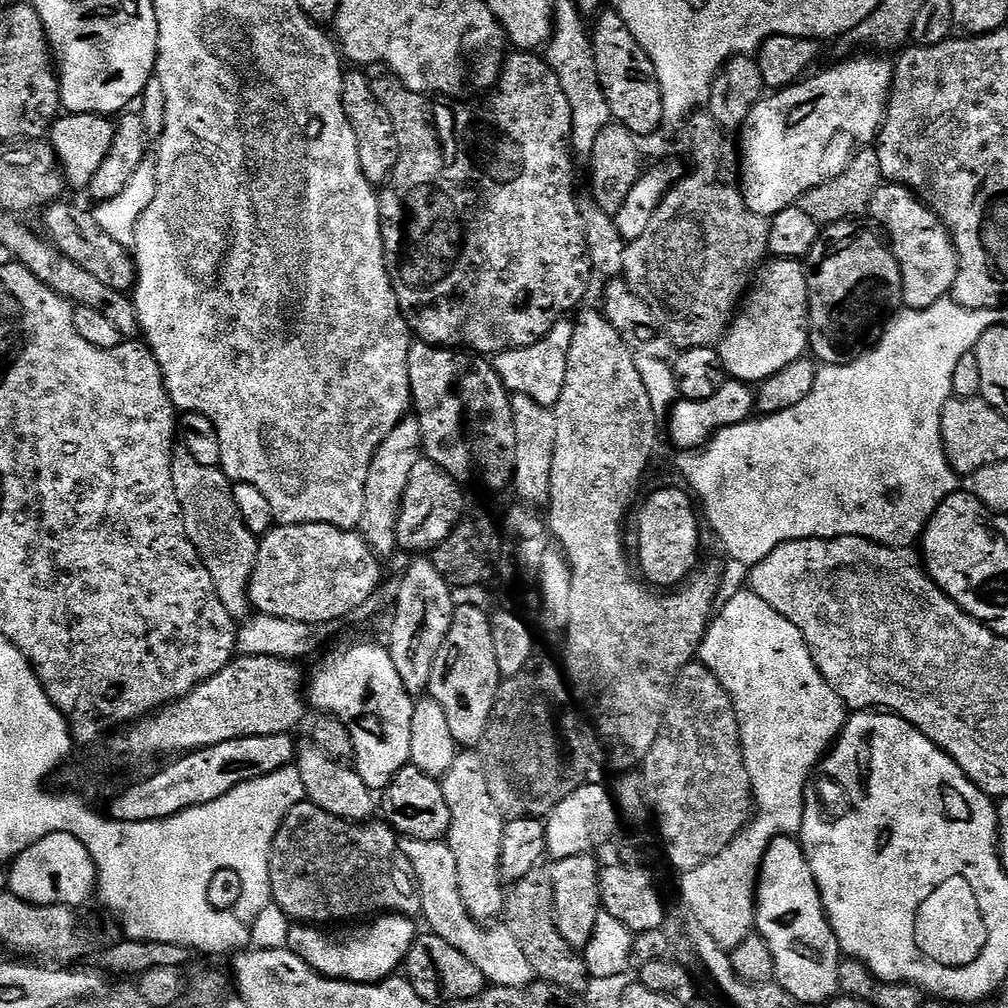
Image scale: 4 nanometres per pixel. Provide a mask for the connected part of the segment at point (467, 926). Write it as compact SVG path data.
M400 836L400 849L412 867L416 878L416 891L420 894L422 919L438 938L446 938L454 950L462 950L478 970L482 970L485 981L498 988L524 988L533 983L534 975L518 941L502 922L481 926L463 905L458 888L458 869L453 851L444 840L419 840Z

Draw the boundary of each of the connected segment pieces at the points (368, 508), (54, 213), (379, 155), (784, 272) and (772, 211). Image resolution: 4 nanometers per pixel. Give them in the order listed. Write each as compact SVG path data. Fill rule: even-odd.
M409 414L398 422L398 426L394 426L394 430L390 430L390 434L386 434L370 462L370 470L366 470L366 502L362 502L362 518L358 531L373 552L381 558L387 558L392 551L397 551L396 523L402 498L410 482L410 470L414 470L423 452L424 435L419 419Z
M53 202L43 209L47 235L62 255L78 262L82 270L94 274L105 286L119 292L131 293L136 287L136 261L133 253L125 245L118 243L106 230L102 230L99 215L95 211L87 212L76 204Z
M364 70L345 71L342 82L341 104L346 110L346 118L354 130L354 138L358 142L358 162L362 166L362 174L373 186L380 186L392 175L396 168L398 145L396 143L396 127L390 118L386 106L378 102L372 89L372 81Z
M772 258L757 271L718 351L729 377L745 382L770 378L809 351L808 291L800 260Z
M868 55L872 56L856 56L853 60L844 60L817 76L809 75L786 88L773 91L761 98L750 110L738 132L739 179L742 181L746 206L750 206L754 214L771 218L782 210L793 207L811 188L842 174L858 146L868 146L875 141L884 121L884 111L888 108L893 65L889 61L887 64L883 55Z

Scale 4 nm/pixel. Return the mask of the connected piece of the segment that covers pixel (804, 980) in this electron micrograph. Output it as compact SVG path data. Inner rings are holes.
M775 836L764 851L764 857L760 862L760 871L756 882L756 918L754 928L758 935L770 946L770 954L774 958L774 970L776 971L774 977L775 983L781 984L794 999L800 1001L801 1005L808 1006L808 1004L818 1004L820 1002L822 1004L837 995L837 968L842 959L840 943L836 941L836 936L832 932L832 924L828 921L828 913L824 911L824 903L820 897L820 890L816 886L814 874L810 870L810 862L808 861L808 855L804 852L804 845L800 843L796 836Z

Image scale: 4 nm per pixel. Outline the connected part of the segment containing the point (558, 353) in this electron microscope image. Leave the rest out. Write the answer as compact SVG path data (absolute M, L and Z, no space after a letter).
M561 318L536 344L525 348L507 348L504 352L495 353L496 373L509 393L529 396L534 398L534 402L555 409L566 380L566 358L570 348L572 325L571 319Z

